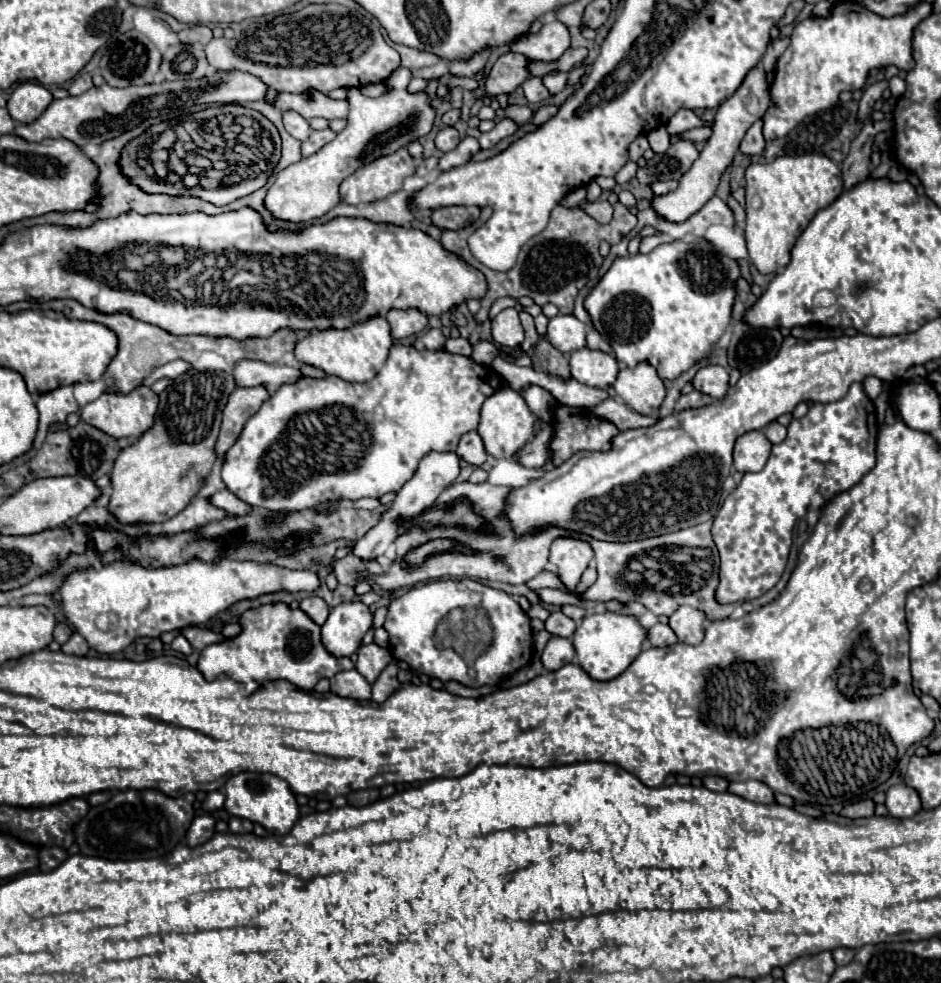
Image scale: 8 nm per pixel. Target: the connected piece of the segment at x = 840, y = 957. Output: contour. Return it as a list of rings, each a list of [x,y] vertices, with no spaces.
[[[838,947],[838,949],[832,951],[832,955],[834,955],[836,965],[842,967],[842,965],[848,965],[854,959],[854,949],[842,949],[842,947]]]

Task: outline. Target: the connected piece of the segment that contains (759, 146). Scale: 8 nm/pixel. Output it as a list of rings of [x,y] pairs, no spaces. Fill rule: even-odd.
[[[762,119],[756,121],[744,135],[740,143],[740,151],[746,155],[760,155],[764,151],[764,135],[762,135]]]

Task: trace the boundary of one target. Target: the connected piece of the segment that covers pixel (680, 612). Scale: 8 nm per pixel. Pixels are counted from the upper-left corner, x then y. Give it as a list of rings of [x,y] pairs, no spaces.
[[[678,607],[670,615],[670,627],[680,643],[698,645],[704,639],[704,613],[694,607]]]

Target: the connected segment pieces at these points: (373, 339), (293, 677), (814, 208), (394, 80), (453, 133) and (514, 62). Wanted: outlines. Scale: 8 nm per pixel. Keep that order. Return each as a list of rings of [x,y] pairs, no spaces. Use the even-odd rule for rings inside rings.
[[[370,317],[364,323],[358,323],[350,329],[312,331],[306,339],[298,341],[294,351],[300,363],[320,367],[328,375],[336,375],[344,381],[364,383],[364,381],[370,381],[380,371],[392,345],[394,345],[394,339],[390,335],[388,321],[384,317]]]
[[[284,603],[250,609],[240,617],[242,633],[234,639],[210,645],[200,653],[198,671],[208,679],[230,675],[240,683],[250,681],[280,681],[286,679],[298,689],[314,689],[322,677],[334,677],[340,671],[354,667],[348,657],[330,655],[320,641],[320,627],[300,609],[290,609]]]
[[[786,155],[772,163],[750,165],[746,169],[746,243],[754,267],[760,273],[780,273],[790,263],[790,249],[812,217],[842,191],[840,167],[822,155]]]
[[[398,67],[384,81],[384,85],[388,85],[388,91],[376,99],[364,99],[364,95],[358,89],[350,89],[348,91],[350,113],[346,117],[348,121],[346,127],[336,135],[334,141],[326,143],[320,151],[316,151],[306,159],[300,159],[298,163],[278,173],[276,183],[270,187],[264,199],[266,207],[284,221],[302,223],[302,221],[318,219],[340,203],[338,185],[342,183],[342,179],[352,175],[362,165],[382,155],[390,155],[406,147],[408,143],[428,135],[434,127],[436,109],[432,109],[430,105],[432,99],[426,91],[418,91],[418,93],[408,91],[410,79],[412,79],[412,71],[406,67]]]
[[[444,127],[438,135],[436,135],[436,147],[440,151],[452,151],[456,145],[460,143],[460,135],[454,127]]]
[[[508,51],[502,55],[492,71],[486,75],[486,91],[490,97],[502,95],[502,93],[512,93],[518,85],[522,85],[524,79],[528,79],[528,59],[520,53]]]

